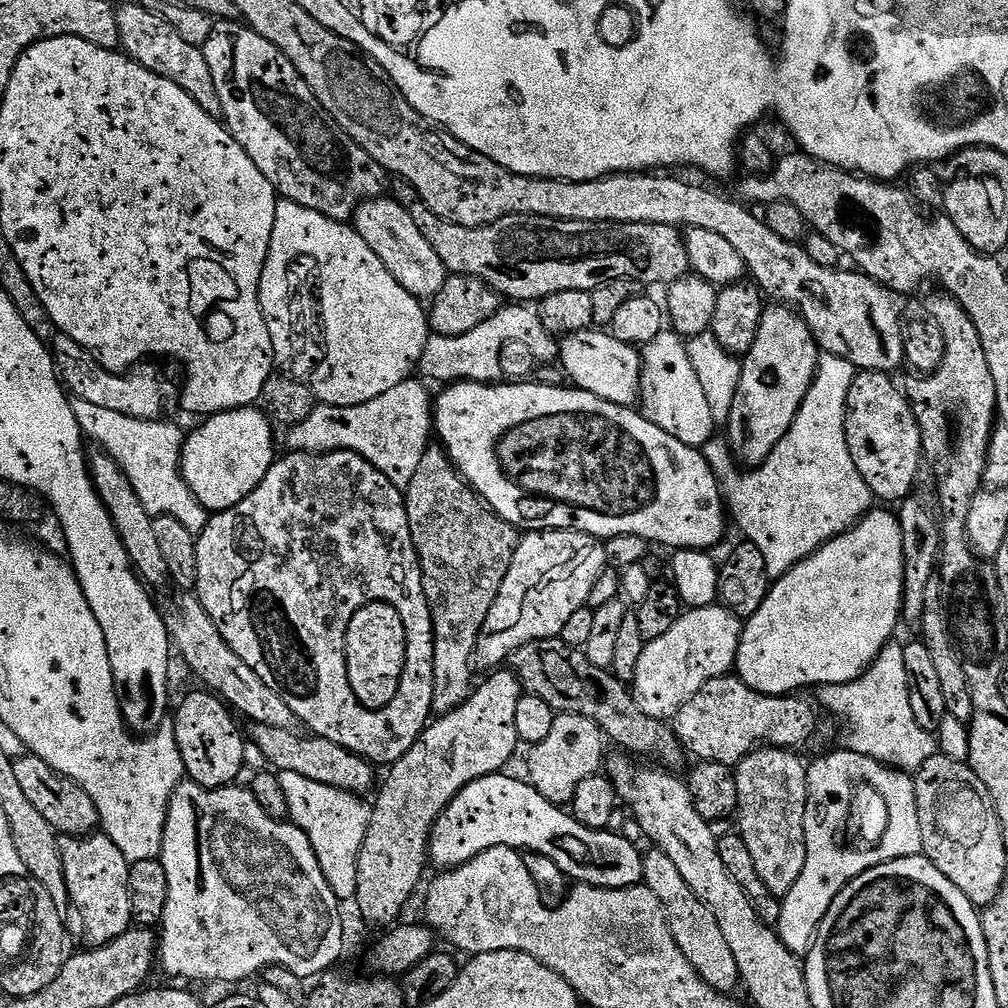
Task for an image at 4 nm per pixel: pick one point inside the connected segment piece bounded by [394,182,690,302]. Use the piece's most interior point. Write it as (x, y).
(524, 257)

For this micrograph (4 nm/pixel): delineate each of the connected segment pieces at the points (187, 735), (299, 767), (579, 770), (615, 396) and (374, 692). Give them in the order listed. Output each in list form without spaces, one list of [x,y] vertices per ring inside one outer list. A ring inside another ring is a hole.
[[[207,690],[199,691],[190,693],[176,712],[174,731],[178,750],[191,783],[203,788],[227,788],[239,781],[236,779],[244,768],[244,740],[229,705]]]
[[[252,724],[250,730],[252,730],[252,740],[256,743],[257,750],[273,764],[269,765],[277,773],[302,774],[302,778],[310,778],[310,782],[322,782],[326,786],[334,786],[343,792],[355,792],[357,794],[365,794],[364,792],[370,791],[372,787],[374,787],[373,789],[377,787],[377,769],[370,761],[364,760],[358,754],[354,754],[334,742],[323,740],[321,736],[315,734],[303,734],[304,736],[299,736],[299,731],[291,728],[278,728],[276,726],[266,726],[265,724]]]
[[[569,712],[557,715],[554,727],[550,729],[550,738],[529,751],[532,753],[528,756],[527,779],[538,790],[538,794],[542,794],[542,798],[546,798],[551,804],[571,805],[578,786],[582,786],[586,778],[601,771],[606,760],[604,744],[606,745],[604,731],[590,718]]]
[[[608,330],[575,332],[559,341],[560,360],[571,383],[611,404],[632,406],[640,399],[642,356],[633,345],[618,342]]]
[[[374,602],[358,610],[347,627],[347,676],[355,698],[364,708],[376,711],[387,706],[400,689],[408,655],[405,623],[396,608]]]

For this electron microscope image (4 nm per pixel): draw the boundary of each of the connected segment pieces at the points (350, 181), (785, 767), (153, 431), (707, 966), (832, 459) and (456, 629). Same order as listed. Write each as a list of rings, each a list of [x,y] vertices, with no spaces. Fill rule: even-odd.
[[[220,20],[213,23],[212,33],[210,38],[206,38],[203,50],[206,66],[210,66],[210,74],[214,78],[214,90],[218,94],[220,116],[223,123],[226,125],[229,134],[238,142],[238,146],[242,146],[242,150],[246,150],[246,154],[250,154],[250,162],[254,162],[254,166],[258,166],[258,170],[262,170],[266,182],[270,182],[270,186],[274,186],[277,197],[290,202],[298,202],[298,206],[306,206],[306,210],[318,210],[318,214],[326,214],[326,218],[331,220],[348,222],[355,217],[356,211],[367,200],[379,200],[387,193],[384,191],[388,188],[388,180],[390,181],[389,173],[385,172],[378,162],[374,162],[374,158],[370,158],[370,154],[366,154],[366,150],[362,150],[362,146],[358,146],[358,142],[350,139],[336,125],[332,115],[318,102],[318,98],[314,98],[314,90],[310,90],[310,86],[306,86],[302,74],[298,74],[294,62],[290,62],[290,58],[286,58],[286,54],[282,54],[282,50],[278,50],[278,46],[274,46],[274,42],[266,42],[266,38],[262,38],[262,34],[258,34],[253,28],[248,27],[243,22]]]
[[[757,747],[737,764],[734,771],[737,782],[736,812],[740,816],[738,835],[746,842],[746,850],[750,850],[750,858],[754,858],[754,866],[758,869],[758,878],[766,882],[766,890],[777,898],[783,898],[793,889],[806,865],[806,830],[804,820],[807,818],[808,784],[805,761],[800,761],[795,751],[787,748]]]
[[[72,400],[74,418],[78,418],[78,426],[89,441],[97,445],[99,451],[105,452],[130,478],[130,486],[134,486],[134,494],[142,501],[146,514],[153,518],[169,516],[178,518],[190,534],[200,536],[206,530],[210,513],[196,501],[194,494],[186,486],[184,475],[180,473],[180,456],[184,453],[185,429],[171,424],[168,418],[159,420],[143,420],[130,418],[130,414],[118,414],[114,410],[106,410],[102,406],[94,406],[91,402]]]
[[[659,850],[645,851],[643,887],[654,890],[654,894],[660,899],[660,907],[664,913],[664,919],[668,921],[668,928],[674,934],[674,942],[678,942],[678,950],[686,954],[686,962],[698,970],[698,974],[714,990],[725,994],[735,993],[735,988],[741,987],[742,981],[738,962],[734,962],[734,954],[722,935],[718,926],[718,918],[710,914],[710,910],[686,886],[686,878],[674,867],[674,862],[666,858],[666,854]]]
[[[821,355],[820,364],[816,367],[816,376],[812,379],[810,390],[800,404],[796,420],[784,435],[784,440],[774,446],[774,450],[764,461],[762,470],[752,470],[745,478],[744,484],[736,480],[733,484],[725,483],[722,495],[726,501],[730,520],[740,527],[745,541],[758,550],[762,550],[762,558],[766,558],[766,574],[769,581],[782,579],[798,562],[813,556],[823,544],[829,544],[835,536],[849,532],[859,520],[863,520],[874,508],[874,497],[870,486],[858,474],[858,466],[854,466],[854,458],[850,454],[850,446],[846,442],[846,414],[848,413],[848,395],[854,382],[857,369],[849,360],[837,356]]]
[[[430,446],[426,450],[426,454],[422,454],[422,463],[418,466],[418,470],[414,472],[414,478],[410,480],[410,486],[404,492],[404,505],[406,506],[406,514],[410,518],[410,534],[414,538],[414,546],[420,559],[422,586],[426,594],[426,602],[432,611],[432,629],[434,630],[434,702],[432,703],[432,710],[436,714],[453,712],[454,709],[461,708],[474,691],[474,683],[472,684],[472,664],[474,668],[480,631],[486,622],[486,618],[490,614],[490,606],[494,606],[494,598],[498,598],[498,590],[502,590],[502,582],[506,578],[506,570],[510,570],[510,562],[514,562],[514,550],[518,550],[522,532],[521,529],[515,528],[510,522],[502,519],[497,512],[493,512],[481,500],[480,495],[457,472],[456,465],[448,459],[447,452],[440,446]]]

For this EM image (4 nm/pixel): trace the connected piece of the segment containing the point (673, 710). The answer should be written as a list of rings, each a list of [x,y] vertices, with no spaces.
[[[711,604],[705,608],[687,609],[667,634],[645,643],[637,672],[630,683],[630,691],[637,706],[655,720],[675,721],[678,710],[682,710],[682,706],[686,706],[686,702],[690,702],[690,698],[694,698],[694,694],[698,694],[698,690],[706,686],[706,682],[727,676],[735,669],[741,631],[742,621],[723,606]]]

